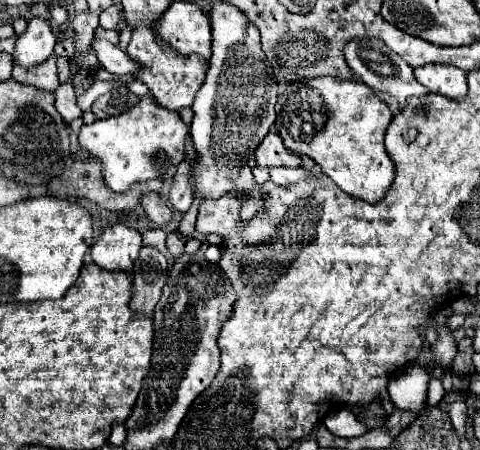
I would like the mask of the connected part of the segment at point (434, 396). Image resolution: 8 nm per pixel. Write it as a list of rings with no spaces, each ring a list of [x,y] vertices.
[[[432,379],[428,385],[428,405],[436,405],[444,395],[444,387],[440,379]]]

